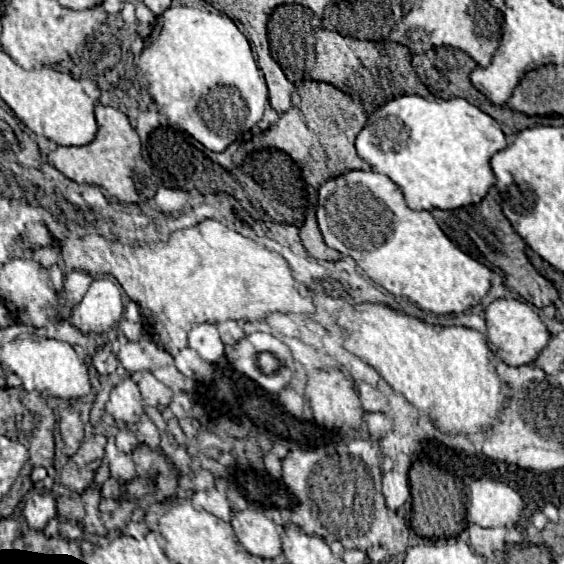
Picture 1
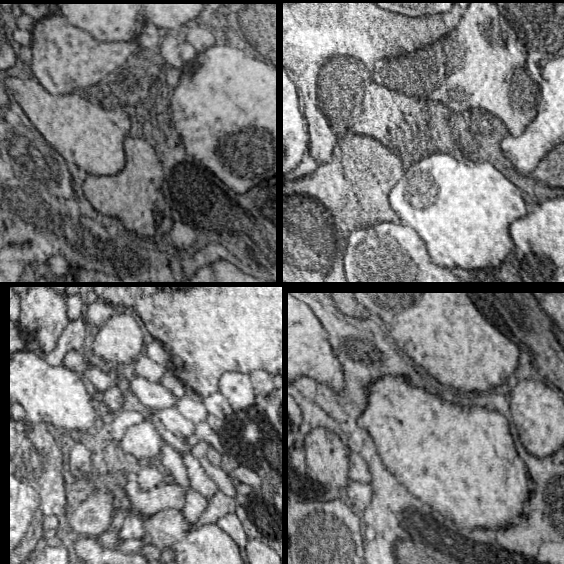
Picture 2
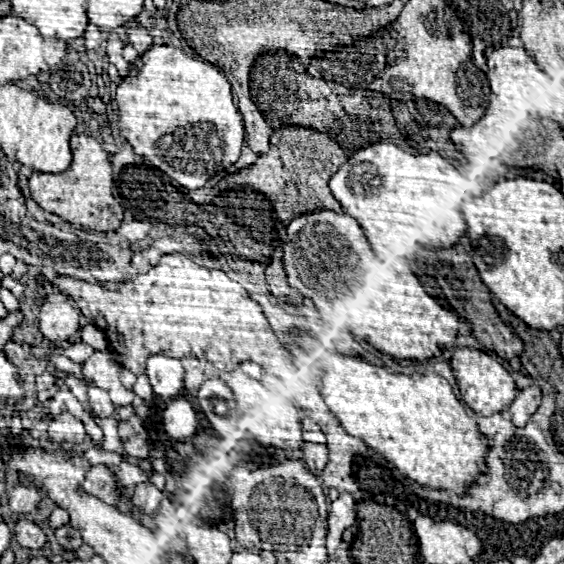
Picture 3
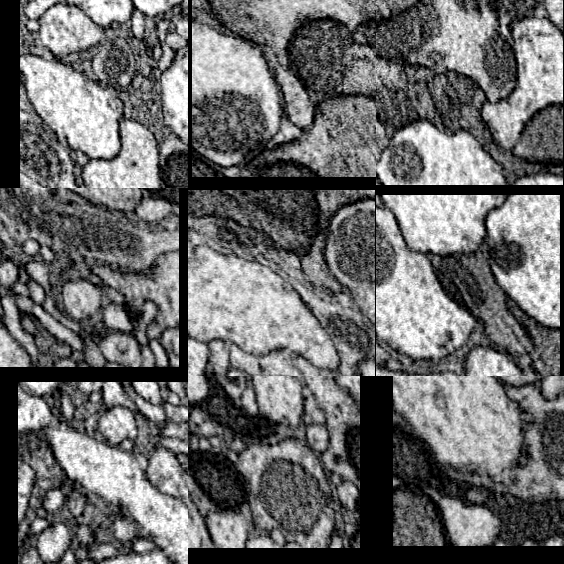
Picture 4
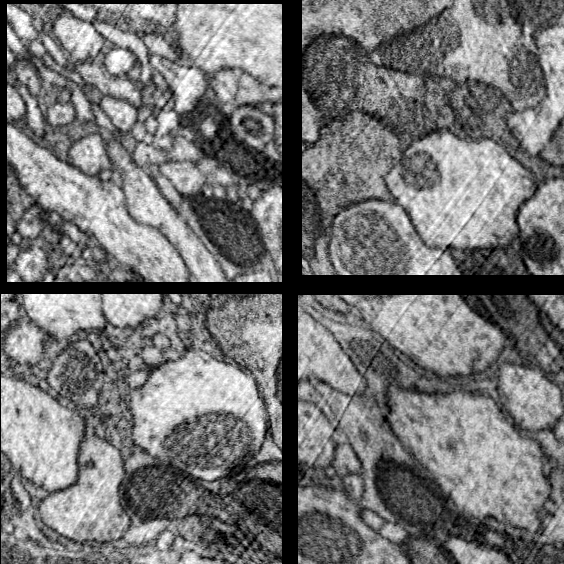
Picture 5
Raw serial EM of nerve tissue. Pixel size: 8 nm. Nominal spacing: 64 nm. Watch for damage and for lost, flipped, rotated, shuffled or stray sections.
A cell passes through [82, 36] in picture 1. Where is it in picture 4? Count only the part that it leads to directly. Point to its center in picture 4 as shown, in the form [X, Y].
[64, 30]

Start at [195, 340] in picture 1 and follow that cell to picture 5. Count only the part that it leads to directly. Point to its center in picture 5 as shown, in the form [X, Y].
[189, 84]

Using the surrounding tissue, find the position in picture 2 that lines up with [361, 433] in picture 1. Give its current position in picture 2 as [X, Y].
[346, 500]

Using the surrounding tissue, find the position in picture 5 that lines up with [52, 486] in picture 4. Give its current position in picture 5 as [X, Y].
[26, 212]

